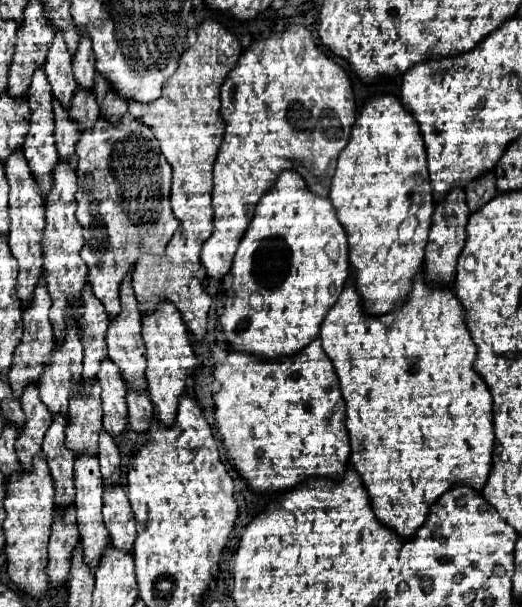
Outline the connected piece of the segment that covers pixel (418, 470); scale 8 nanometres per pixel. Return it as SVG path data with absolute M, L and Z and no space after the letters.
M417 274L409 302L383 314L383 318L373 318L363 312L361 298L353 280L349 280L337 304L329 310L319 338L333 362L347 402L351 466L361 476L379 522L395 530L403 540L411 540L427 520L423 506L431 506L445 490L455 488L459 482L477 492L483 490L491 472L495 442L491 394L483 378L473 370L477 346L465 326L465 312L451 290L435 290L425 284L423 274Z

